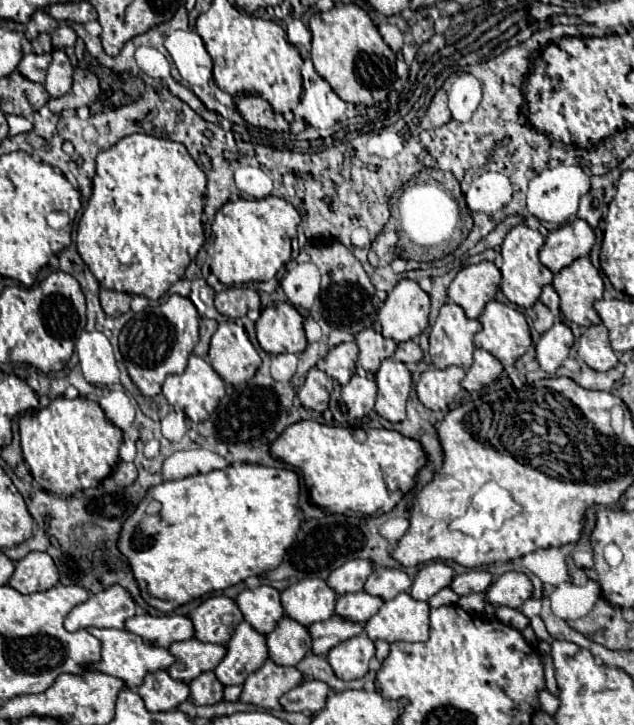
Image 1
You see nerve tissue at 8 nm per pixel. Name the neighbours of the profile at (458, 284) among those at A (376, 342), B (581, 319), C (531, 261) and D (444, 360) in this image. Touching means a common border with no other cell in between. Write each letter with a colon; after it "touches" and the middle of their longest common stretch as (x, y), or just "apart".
A: apart
B: apart
C: touches (501, 279)
D: touches (462, 308)

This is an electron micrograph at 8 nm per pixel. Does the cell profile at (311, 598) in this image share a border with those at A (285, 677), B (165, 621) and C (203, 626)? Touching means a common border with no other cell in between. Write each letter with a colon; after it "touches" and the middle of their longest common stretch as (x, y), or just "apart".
A: apart
B: apart
C: apart

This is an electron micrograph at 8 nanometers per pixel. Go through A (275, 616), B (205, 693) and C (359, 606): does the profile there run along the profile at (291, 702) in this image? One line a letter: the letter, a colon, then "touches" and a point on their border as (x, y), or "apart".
A: apart
B: apart
C: apart

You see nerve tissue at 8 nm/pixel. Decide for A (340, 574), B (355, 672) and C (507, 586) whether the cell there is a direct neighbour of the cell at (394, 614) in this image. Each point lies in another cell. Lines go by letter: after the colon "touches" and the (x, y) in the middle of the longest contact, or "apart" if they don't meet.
A: apart
B: touches (368, 635)
C: apart

